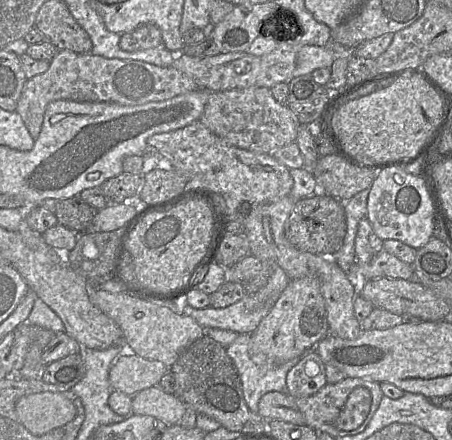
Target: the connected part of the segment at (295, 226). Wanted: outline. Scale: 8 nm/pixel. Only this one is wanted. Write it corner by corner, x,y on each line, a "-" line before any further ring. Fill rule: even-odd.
324,194
297,201
285,224
285,233
291,244
298,250
321,256
333,256
342,247
346,228
342,202

